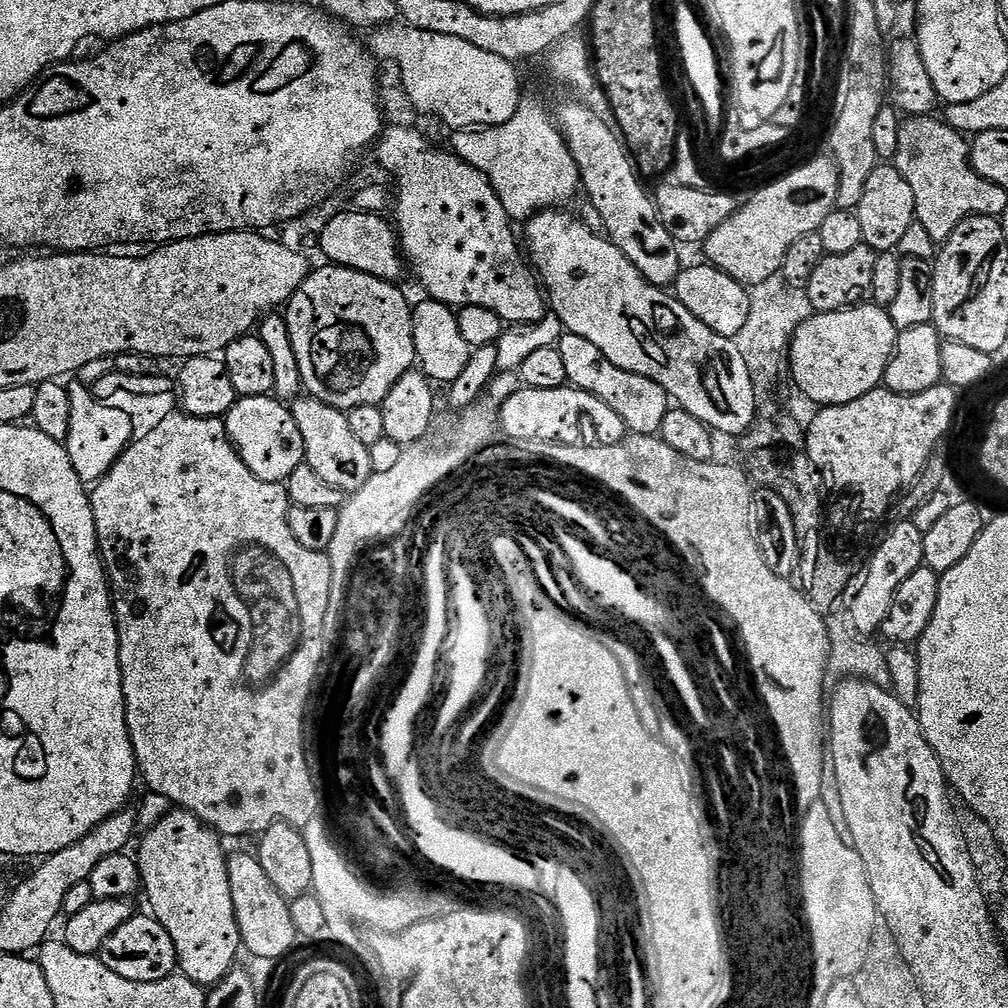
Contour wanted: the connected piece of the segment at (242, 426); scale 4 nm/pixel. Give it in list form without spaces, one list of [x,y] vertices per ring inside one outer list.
[[[272,394],[267,396],[242,396],[232,405],[226,417],[228,426],[228,438],[232,441],[232,447],[246,462],[246,466],[258,478],[262,478],[271,484],[284,484],[298,470],[300,464],[305,463],[302,434],[292,417],[291,409],[287,403],[280,403]]]

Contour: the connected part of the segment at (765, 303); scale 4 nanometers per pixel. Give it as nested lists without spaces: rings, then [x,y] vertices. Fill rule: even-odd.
[[[779,273],[766,278],[765,282],[749,285],[745,325],[733,338],[735,350],[741,355],[746,370],[751,373],[751,386],[758,400],[765,399],[774,386],[791,343],[791,333],[814,313],[810,306],[807,289],[791,288]]]

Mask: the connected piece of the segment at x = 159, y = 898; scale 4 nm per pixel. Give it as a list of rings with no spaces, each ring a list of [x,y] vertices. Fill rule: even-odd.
[[[168,810],[164,817],[149,830],[144,836],[144,841],[140,844],[140,856],[138,855],[138,863],[140,866],[140,882],[142,885],[143,895],[148,895],[148,904],[150,907],[151,915],[155,916],[156,921],[162,926],[166,926],[166,934],[170,934],[170,938],[174,938],[174,950],[176,951],[176,963],[179,971],[186,978],[190,978],[196,984],[201,986],[211,986],[216,984],[227,976],[229,972],[233,971],[234,965],[232,964],[236,960],[236,955],[242,952],[242,945],[240,942],[240,927],[236,921],[236,915],[234,914],[234,906],[232,902],[232,895],[230,894],[230,884],[228,882],[228,859],[226,857],[226,851],[220,843],[222,843],[221,837],[212,829],[200,821],[199,818],[183,810]]]

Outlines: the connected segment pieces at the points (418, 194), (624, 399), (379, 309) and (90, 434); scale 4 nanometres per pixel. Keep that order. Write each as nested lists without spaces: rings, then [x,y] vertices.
[[[412,126],[385,127],[374,148],[381,166],[396,179],[394,231],[398,247],[403,259],[416,271],[421,286],[428,291],[425,292],[427,299],[446,304],[453,310],[482,306],[482,310],[498,314],[498,318],[508,326],[538,322],[546,314],[546,296],[522,255],[521,245],[520,248],[516,245],[513,225],[495,190],[487,178],[466,161],[460,160],[451,151],[435,152],[434,149],[434,144]]]
[[[565,332],[556,349],[571,387],[588,392],[595,400],[614,410],[631,435],[655,436],[659,433],[662,418],[666,418],[670,407],[670,397],[658,382],[620,371],[602,354],[602,350],[598,350],[598,346],[594,346],[594,342],[586,342],[586,338],[578,338],[578,334],[573,332]]]
[[[329,263],[328,268],[309,271],[308,277],[288,299],[283,319],[288,324],[290,345],[297,359],[303,391],[326,406],[339,408],[347,414],[351,408],[383,404],[386,394],[416,364],[412,334],[413,305],[396,289],[390,280],[374,278],[353,268]]]
[[[77,380],[71,381],[67,389],[70,400],[70,430],[67,431],[64,445],[71,466],[81,483],[90,486],[99,482],[116,462],[119,450],[123,448],[130,432],[128,418],[121,415],[116,406],[103,409],[95,400],[91,389]]]

